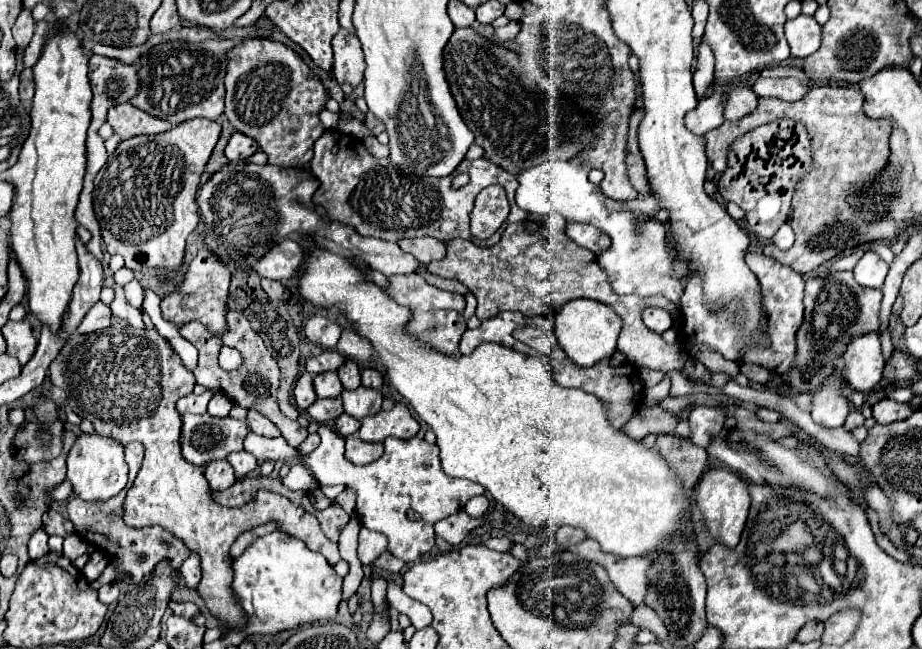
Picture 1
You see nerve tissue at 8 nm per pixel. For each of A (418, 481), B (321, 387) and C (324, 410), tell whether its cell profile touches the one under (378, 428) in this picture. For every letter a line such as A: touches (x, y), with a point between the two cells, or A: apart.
A: touches (399, 438)
B: apart
C: apart

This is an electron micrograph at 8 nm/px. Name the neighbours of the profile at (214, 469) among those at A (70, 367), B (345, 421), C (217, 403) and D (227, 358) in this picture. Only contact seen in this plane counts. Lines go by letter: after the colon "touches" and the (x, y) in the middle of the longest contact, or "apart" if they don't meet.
A: touches (205, 478)
B: apart
C: apart
D: apart

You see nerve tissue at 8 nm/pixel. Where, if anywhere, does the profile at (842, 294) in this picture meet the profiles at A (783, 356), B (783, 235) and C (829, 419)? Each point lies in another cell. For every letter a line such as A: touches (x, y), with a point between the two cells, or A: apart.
A: touches (798, 330)
B: apart
C: touches (822, 381)

